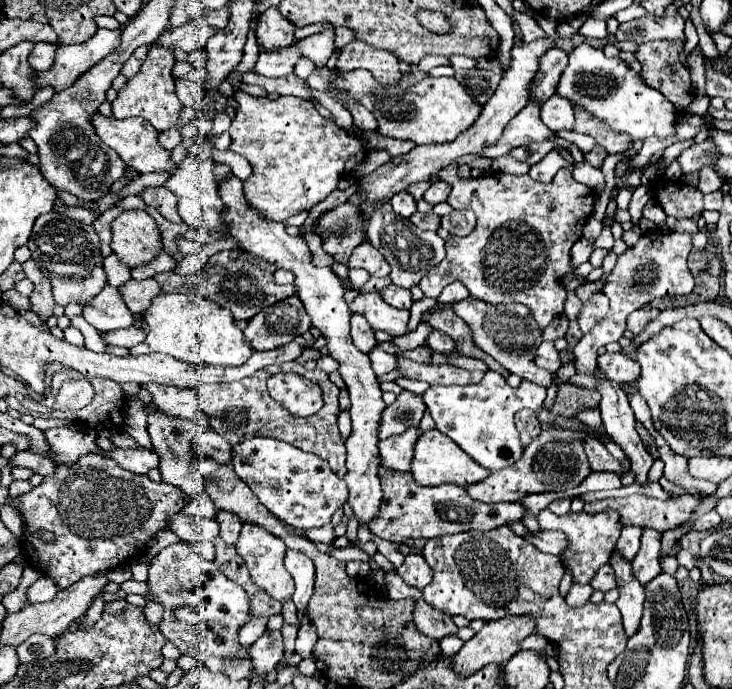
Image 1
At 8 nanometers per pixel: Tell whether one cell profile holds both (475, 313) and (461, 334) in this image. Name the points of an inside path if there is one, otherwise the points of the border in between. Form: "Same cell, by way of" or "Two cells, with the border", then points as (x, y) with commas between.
Two cells, with the border (452, 307), (455, 314), (460, 319), (463, 319), (464, 323), (467, 323), (471, 329), (473, 342), (483, 352), (492, 356), (502, 365), (505, 372)

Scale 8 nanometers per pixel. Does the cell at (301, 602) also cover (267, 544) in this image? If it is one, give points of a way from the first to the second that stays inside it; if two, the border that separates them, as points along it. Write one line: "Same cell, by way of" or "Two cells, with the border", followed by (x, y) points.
Two cells, with the border (288, 549), (286, 556), (284, 557), (284, 563), (285, 568), (287, 568), (289, 574), (291, 574), (294, 580), (295, 593), (293, 594), (292, 601)

